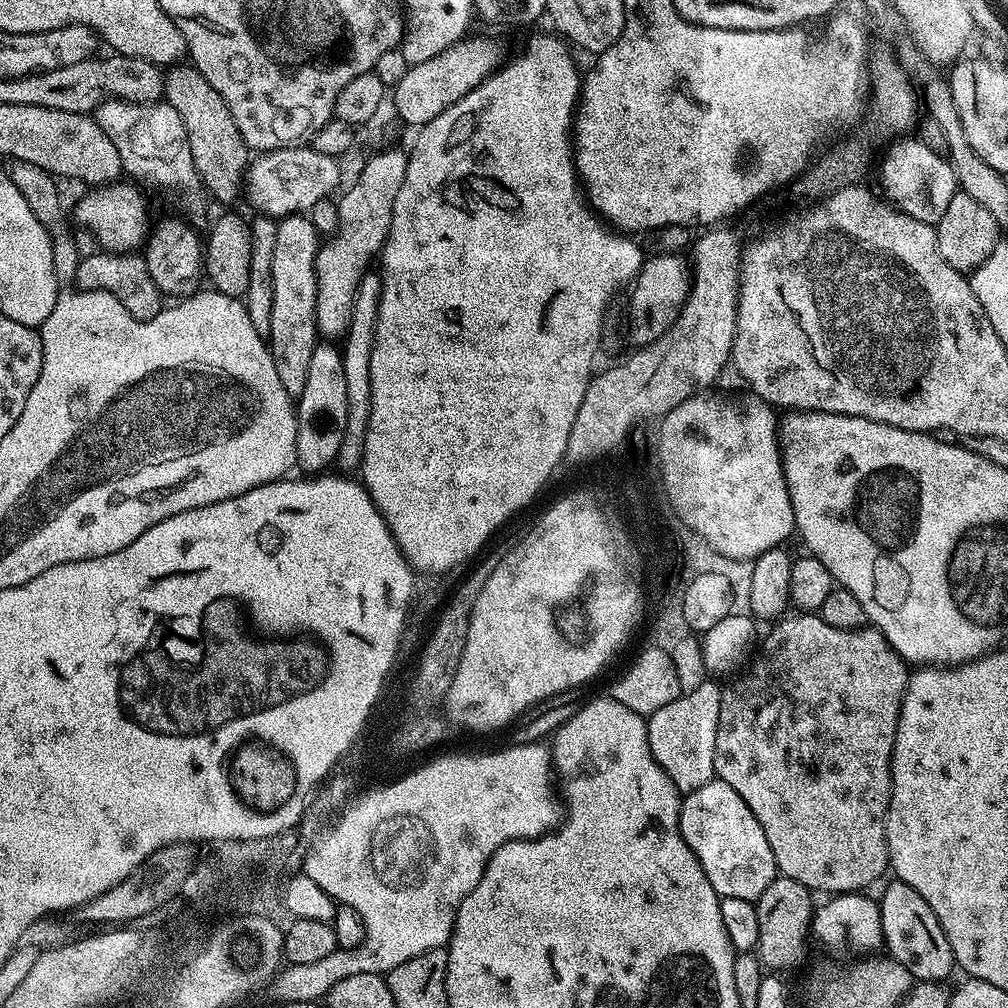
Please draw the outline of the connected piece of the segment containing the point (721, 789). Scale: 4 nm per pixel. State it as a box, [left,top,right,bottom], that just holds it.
[680,779,778,902]

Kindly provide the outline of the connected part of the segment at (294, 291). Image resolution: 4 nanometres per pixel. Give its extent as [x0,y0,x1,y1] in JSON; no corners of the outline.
[266,215,318,398]

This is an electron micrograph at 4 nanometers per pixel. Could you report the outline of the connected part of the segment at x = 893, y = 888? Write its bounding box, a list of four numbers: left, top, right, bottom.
[878,878,954,982]

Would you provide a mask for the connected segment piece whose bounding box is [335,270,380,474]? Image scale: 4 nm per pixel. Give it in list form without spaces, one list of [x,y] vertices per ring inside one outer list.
[[[370,270],[362,278],[354,296],[354,310],[350,326],[342,340],[342,355],[346,370],[346,430],[342,434],[342,446],[338,446],[335,467],[344,474],[356,474],[364,457],[364,431],[370,422],[370,350],[376,329],[376,314],[380,301],[380,277]]]

